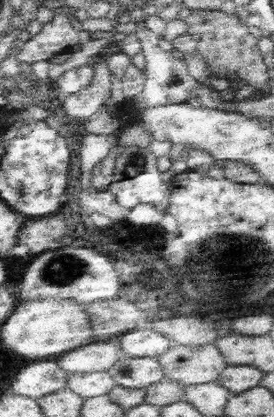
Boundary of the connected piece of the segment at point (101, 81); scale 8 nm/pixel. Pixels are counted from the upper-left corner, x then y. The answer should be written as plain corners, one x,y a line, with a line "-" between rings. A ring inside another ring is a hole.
103,49
87,63
93,69
92,79
75,94
67,96
62,103
62,115
75,121
85,121
98,110
105,108
111,94
113,74
107,64
112,50

